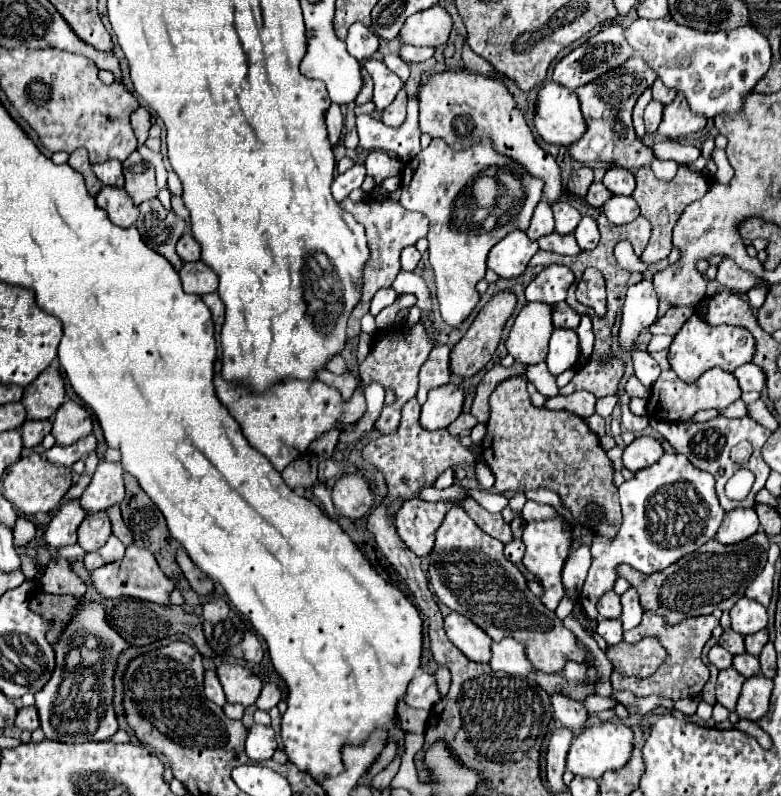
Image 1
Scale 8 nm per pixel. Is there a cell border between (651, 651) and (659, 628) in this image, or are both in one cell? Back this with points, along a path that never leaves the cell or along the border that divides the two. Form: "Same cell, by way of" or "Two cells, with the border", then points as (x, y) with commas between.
Two cells, with the border (656, 670), (667, 658), (667, 652), (659, 643), (659, 640), (654, 637), (647, 637), (633, 644)

